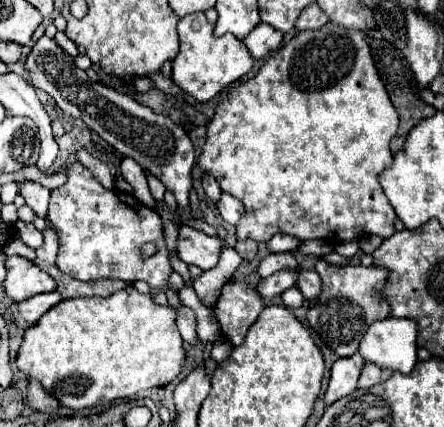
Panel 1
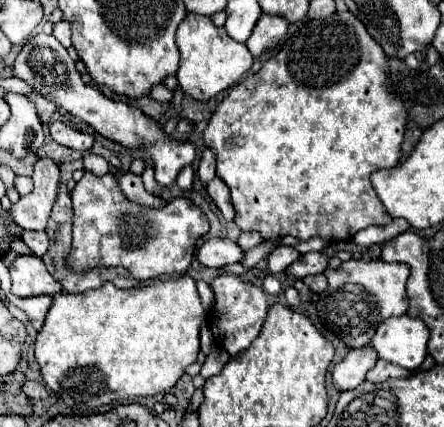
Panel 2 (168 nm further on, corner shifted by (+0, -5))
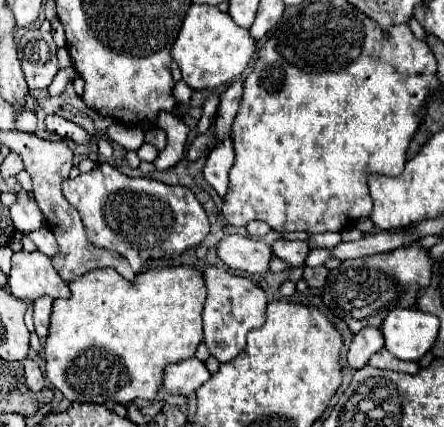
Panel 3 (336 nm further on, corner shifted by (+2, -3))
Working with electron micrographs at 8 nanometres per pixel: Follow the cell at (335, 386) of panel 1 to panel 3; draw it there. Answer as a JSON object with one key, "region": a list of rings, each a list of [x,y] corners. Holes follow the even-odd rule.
{"region":[[[363,328],[359,334],[353,336],[349,352],[347,352],[347,364],[353,370],[359,370],[369,364],[369,358],[373,352],[379,352],[383,348],[383,334],[379,328]]]}

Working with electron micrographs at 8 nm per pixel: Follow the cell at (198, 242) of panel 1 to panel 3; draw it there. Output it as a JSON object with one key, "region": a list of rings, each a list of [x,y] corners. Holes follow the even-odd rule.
{"region":[[[233,234],[233,236],[225,236],[217,244],[217,256],[229,268],[245,270],[249,274],[263,274],[263,272],[267,272],[273,252],[261,240]]]}

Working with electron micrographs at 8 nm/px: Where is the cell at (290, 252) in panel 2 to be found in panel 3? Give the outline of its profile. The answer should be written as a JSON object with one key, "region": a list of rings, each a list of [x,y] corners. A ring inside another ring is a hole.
{"region":[[[277,240],[273,244],[273,254],[277,258],[281,258],[283,262],[287,262],[291,268],[295,266],[303,266],[305,258],[307,258],[307,252],[309,252],[309,246],[305,242],[289,242],[289,240]]]}

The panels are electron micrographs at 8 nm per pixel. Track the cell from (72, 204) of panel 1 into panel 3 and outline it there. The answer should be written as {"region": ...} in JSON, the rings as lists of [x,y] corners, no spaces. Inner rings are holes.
{"region":[[[107,162],[73,180],[67,178],[63,182],[63,196],[79,212],[87,240],[97,248],[119,252],[129,260],[135,274],[149,260],[179,258],[209,234],[207,214],[189,188],[167,186],[151,178],[129,178]]]}

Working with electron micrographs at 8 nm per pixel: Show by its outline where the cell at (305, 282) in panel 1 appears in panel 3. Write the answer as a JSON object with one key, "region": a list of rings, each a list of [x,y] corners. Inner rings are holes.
{"region":[[[305,266],[303,268],[303,278],[311,288],[323,288],[325,280],[327,280],[327,274],[329,274],[329,270],[325,266],[317,266],[317,268]]]}

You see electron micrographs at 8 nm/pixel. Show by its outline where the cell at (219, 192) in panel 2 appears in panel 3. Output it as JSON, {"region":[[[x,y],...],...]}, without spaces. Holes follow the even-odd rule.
{"region":[[[227,138],[223,144],[219,144],[211,150],[211,154],[207,156],[205,168],[203,168],[205,180],[215,188],[215,192],[221,198],[225,198],[227,188],[229,188],[227,174],[229,174],[231,166],[233,166],[233,146],[231,146],[231,140]]]}

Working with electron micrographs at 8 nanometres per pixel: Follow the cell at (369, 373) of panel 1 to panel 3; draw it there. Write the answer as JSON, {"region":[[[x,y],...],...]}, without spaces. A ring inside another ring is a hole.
{"region":[[[381,348],[379,352],[375,352],[369,360],[371,366],[381,368],[381,370],[393,370],[393,372],[405,372],[405,374],[415,374],[419,372],[419,364],[417,362],[403,362],[397,360],[395,356],[391,356],[385,348]]]}

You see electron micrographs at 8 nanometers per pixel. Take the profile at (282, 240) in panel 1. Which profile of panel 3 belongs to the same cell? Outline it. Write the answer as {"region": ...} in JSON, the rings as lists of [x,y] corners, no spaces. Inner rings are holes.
{"region":[[[325,232],[325,234],[313,234],[307,238],[309,248],[333,248],[341,242],[341,234],[337,232]]]}

